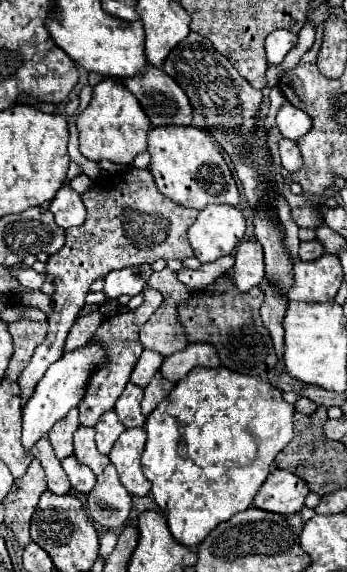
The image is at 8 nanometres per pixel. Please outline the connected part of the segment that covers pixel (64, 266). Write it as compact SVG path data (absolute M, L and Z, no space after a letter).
M130 168L122 176L100 178L88 192L82 194L82 200L88 212L86 222L78 228L68 228L64 246L46 262L46 276L54 278L54 312L48 316L46 340L36 348L30 364L18 378L24 402L30 398L34 386L44 376L48 366L60 360L64 340L78 318L78 312L86 304L84 298L94 280L126 266L142 262L152 264L158 258L184 260L194 256L194 250L188 242L188 228L194 224L198 210L186 208L162 196L150 176L150 170Z

